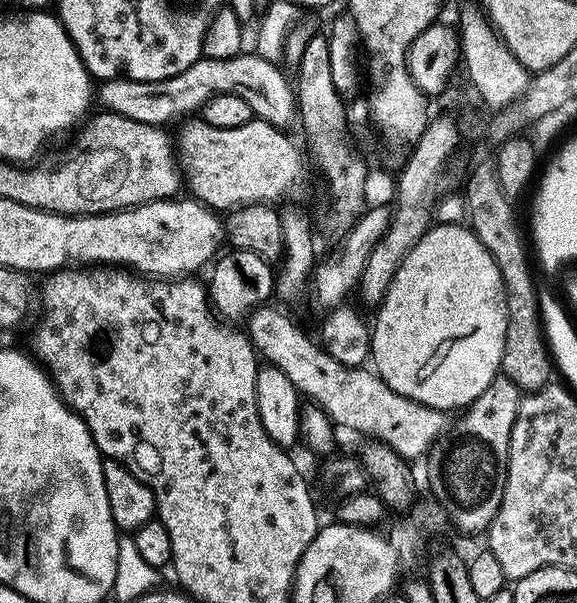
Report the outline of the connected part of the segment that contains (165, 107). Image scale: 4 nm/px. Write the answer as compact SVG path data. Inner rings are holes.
M252 50L243 51L234 58L228 59L210 59L202 56L182 73L172 75L170 78L155 80L154 82L142 82L138 79L126 79L124 77L103 81L97 89L96 100L107 111L122 114L123 117L132 118L136 122L162 126L176 118L180 120L193 115L195 113L193 111L199 111L210 97L230 95L242 98L250 106L257 119L268 121L278 128L288 130L299 119L299 105L296 103L295 89L289 77L287 80L278 67L280 66L275 61L268 60Z

